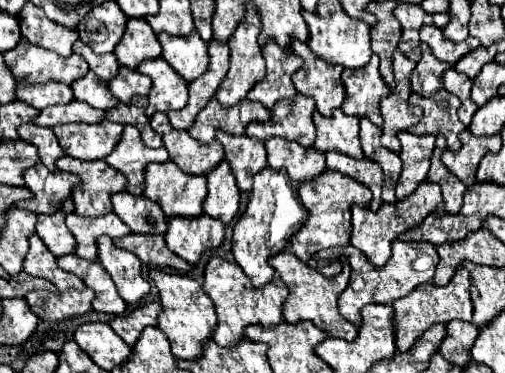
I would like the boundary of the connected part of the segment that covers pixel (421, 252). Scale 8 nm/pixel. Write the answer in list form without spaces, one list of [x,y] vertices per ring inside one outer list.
[[[393,240],[391,246],[393,246],[393,254],[387,260],[387,264],[381,268],[375,268],[355,246],[349,246],[349,248],[353,248],[353,250],[347,250],[347,252],[351,252],[351,256],[347,254],[349,266],[351,266],[351,280],[349,280],[349,286],[341,292],[341,296],[337,300],[339,314],[347,322],[359,326],[359,314],[365,304],[391,304],[393,300],[409,294],[419,284],[431,282],[431,278],[435,274],[435,266],[439,262],[437,250],[435,250],[435,246],[431,246],[431,242]]]

